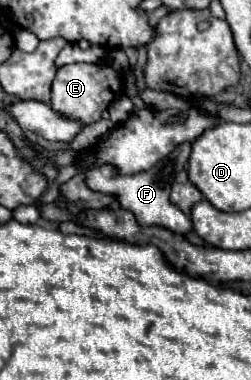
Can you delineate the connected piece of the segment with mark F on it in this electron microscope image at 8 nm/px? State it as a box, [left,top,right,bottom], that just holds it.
[85,143,193,235]

